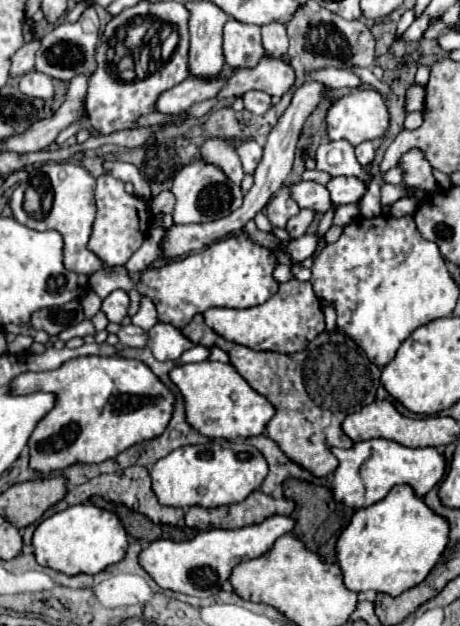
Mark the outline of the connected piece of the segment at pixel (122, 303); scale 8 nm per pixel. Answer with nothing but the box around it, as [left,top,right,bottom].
[102,289,130,323]

